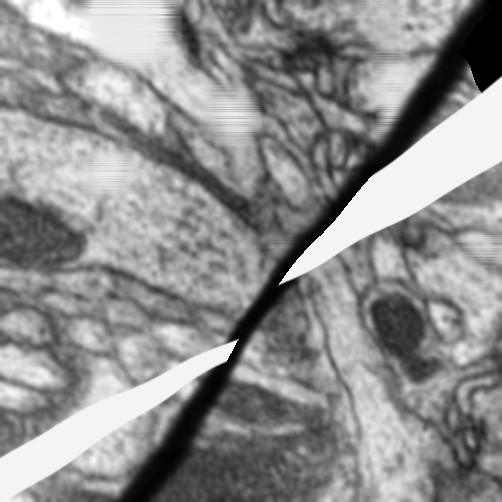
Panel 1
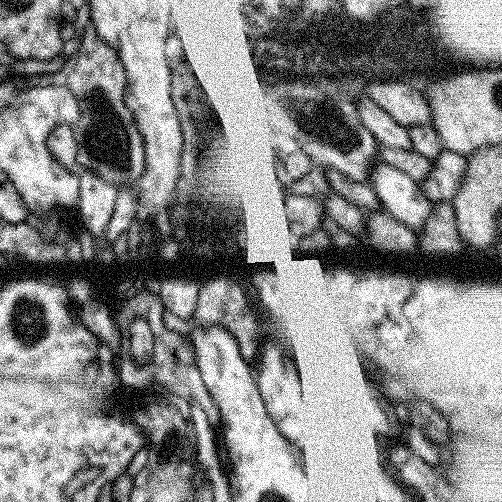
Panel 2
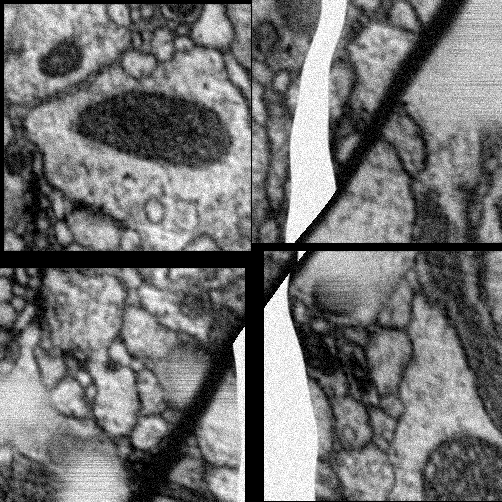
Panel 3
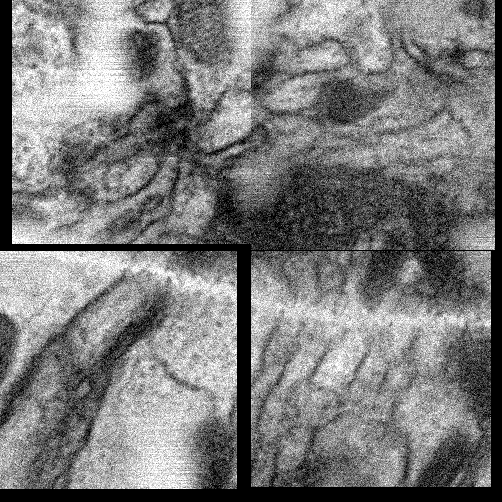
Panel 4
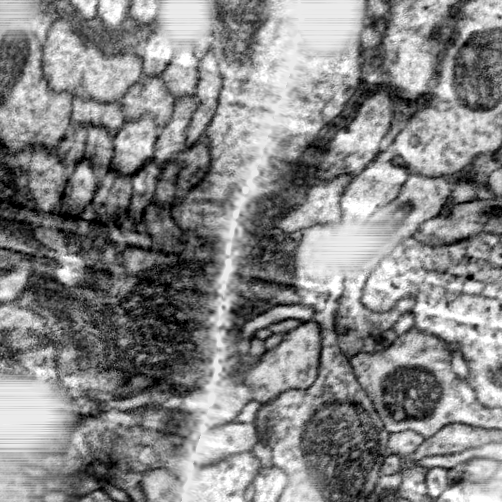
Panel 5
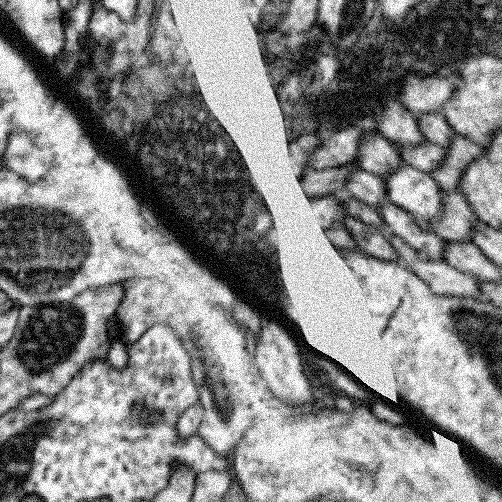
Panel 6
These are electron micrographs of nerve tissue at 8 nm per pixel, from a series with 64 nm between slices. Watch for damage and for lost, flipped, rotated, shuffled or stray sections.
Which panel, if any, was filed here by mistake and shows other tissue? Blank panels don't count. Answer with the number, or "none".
3

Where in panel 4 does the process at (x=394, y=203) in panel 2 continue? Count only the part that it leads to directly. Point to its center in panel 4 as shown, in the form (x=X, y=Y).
(x=337, y=367)

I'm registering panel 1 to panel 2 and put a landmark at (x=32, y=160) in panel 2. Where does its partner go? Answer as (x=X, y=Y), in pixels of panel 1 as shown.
(x=468, y=291)

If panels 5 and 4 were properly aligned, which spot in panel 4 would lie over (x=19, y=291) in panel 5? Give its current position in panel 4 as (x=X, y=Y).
(x=459, y=259)

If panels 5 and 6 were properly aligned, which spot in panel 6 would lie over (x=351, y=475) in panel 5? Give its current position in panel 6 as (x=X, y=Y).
(x=1, y=253)

